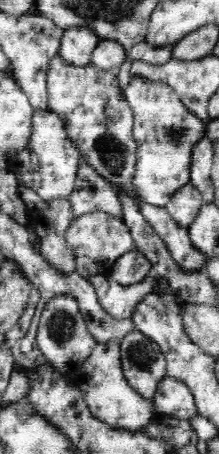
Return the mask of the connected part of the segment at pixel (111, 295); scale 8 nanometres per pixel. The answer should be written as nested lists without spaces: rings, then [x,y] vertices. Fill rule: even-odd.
[[[93,274],[86,277],[87,283],[95,290],[103,311],[113,320],[119,321],[129,320],[131,307],[135,305],[135,301],[153,292],[154,279],[155,275],[151,274],[140,284],[124,286],[110,275]]]

